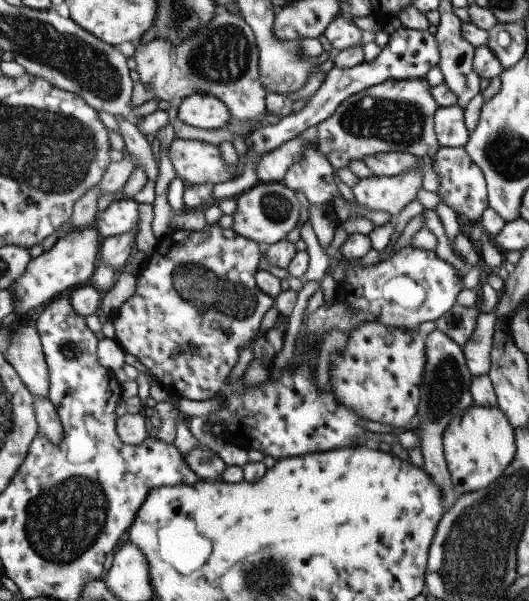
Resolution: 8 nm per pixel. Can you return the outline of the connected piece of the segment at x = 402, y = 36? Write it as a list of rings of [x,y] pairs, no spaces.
[[[405,28],[396,29],[388,33],[389,40],[379,54],[369,62],[363,61],[359,66],[353,68],[334,67],[328,73],[304,108],[290,113],[279,119],[275,124],[255,129],[248,137],[244,136],[244,144],[247,150],[254,150],[261,155],[270,153],[272,150],[283,146],[289,140],[297,138],[308,128],[327,120],[350,96],[367,90],[370,86],[378,85],[386,80],[405,80],[408,78],[424,77],[425,73],[434,66],[438,66],[440,54],[435,44],[433,35],[425,30],[408,30]]]

